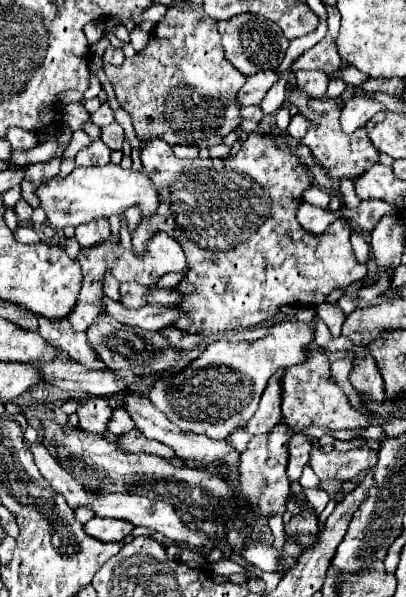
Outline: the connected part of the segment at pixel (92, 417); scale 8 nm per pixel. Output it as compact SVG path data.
M89 399L83 401L83 405L77 409L79 427L97 435L107 433L107 423L111 421L113 407L107 399Z

